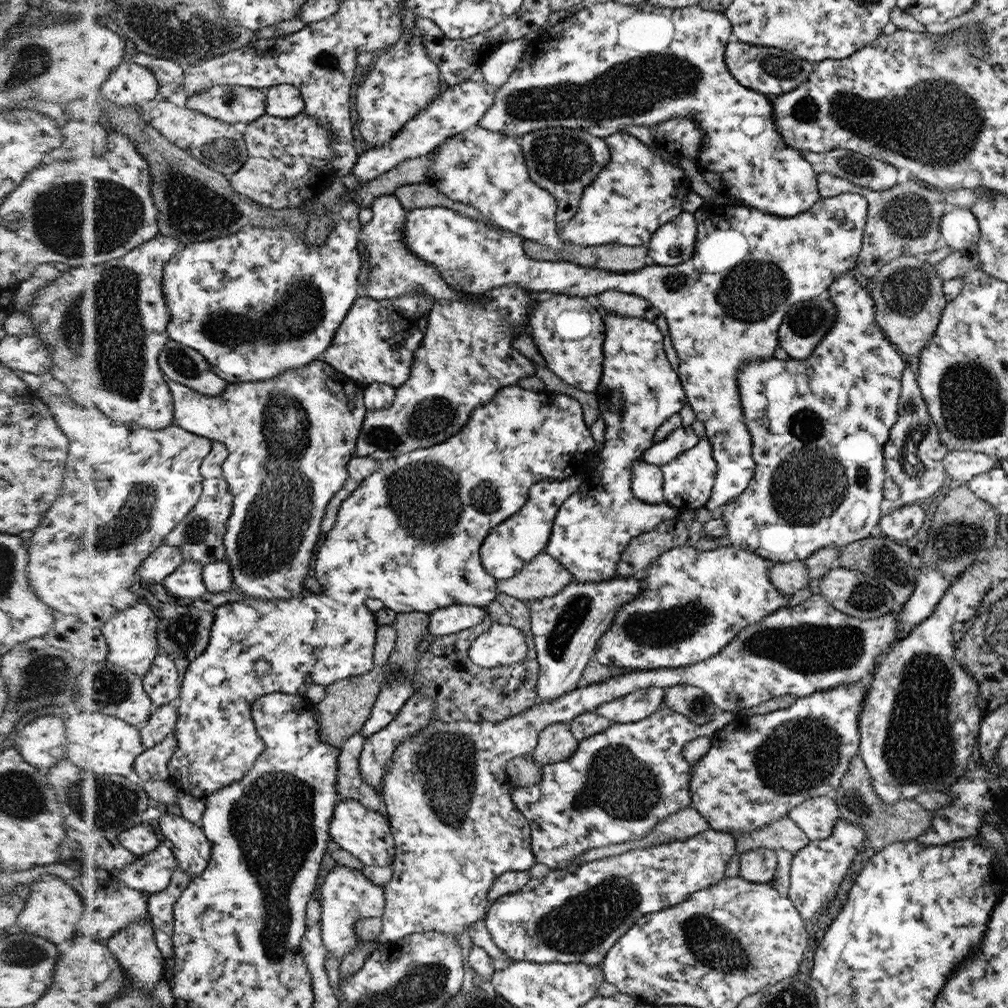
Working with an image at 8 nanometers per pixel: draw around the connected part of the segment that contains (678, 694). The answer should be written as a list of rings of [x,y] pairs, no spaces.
[[[694,686],[666,688],[664,703],[700,725],[711,722],[718,711],[710,697],[701,688]]]

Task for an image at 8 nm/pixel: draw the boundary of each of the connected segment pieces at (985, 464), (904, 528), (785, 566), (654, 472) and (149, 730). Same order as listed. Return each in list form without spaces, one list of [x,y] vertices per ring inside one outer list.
[[[973,450],[952,451],[944,458],[946,471],[951,482],[962,480],[965,484],[974,476],[992,470],[996,464],[995,456],[974,452]]]
[[[920,503],[904,504],[889,515],[885,515],[880,524],[881,532],[894,540],[910,540],[920,530],[926,516],[925,507]]]
[[[805,561],[775,563],[770,570],[772,584],[784,594],[794,594],[801,588],[812,587],[810,572]]]
[[[640,458],[634,463],[632,488],[638,500],[647,505],[662,507],[667,497],[663,493],[663,471],[659,465]]]
[[[181,699],[157,709],[151,719],[142,726],[144,743],[147,749],[158,747],[168,736],[175,732],[179,721]]]

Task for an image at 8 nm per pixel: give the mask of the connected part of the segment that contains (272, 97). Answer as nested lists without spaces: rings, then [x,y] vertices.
[[[293,84],[271,87],[268,91],[268,112],[272,116],[294,118],[307,110],[303,92]]]

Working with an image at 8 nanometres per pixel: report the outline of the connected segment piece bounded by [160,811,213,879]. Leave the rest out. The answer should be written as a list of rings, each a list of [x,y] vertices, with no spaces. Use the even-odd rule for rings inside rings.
[[[168,811],[160,822],[165,836],[174,842],[181,867],[186,868],[194,879],[203,875],[213,859],[213,844],[203,827],[186,816]]]

